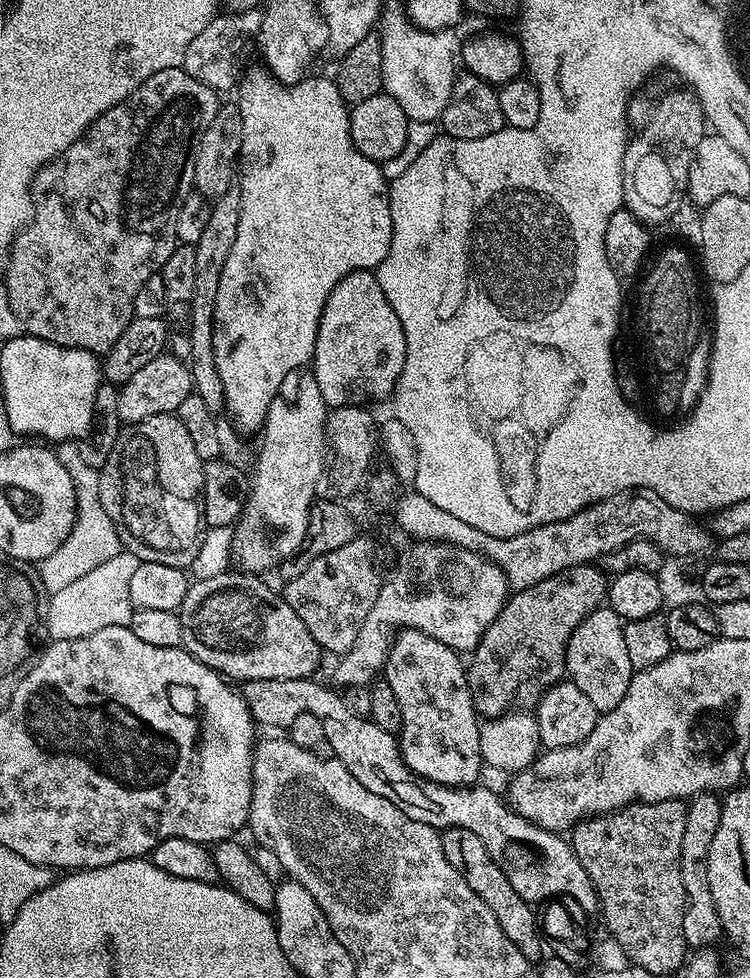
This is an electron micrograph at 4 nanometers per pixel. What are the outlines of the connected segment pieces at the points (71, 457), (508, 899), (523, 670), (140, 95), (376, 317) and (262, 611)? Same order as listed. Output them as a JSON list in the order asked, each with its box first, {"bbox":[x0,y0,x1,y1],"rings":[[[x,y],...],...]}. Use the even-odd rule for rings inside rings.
[{"bbox":[39,443,123,595],"rings":[[[63,443],[57,449],[57,456],[62,466],[66,467],[71,480],[75,484],[76,492],[76,523],[71,528],[70,534],[61,547],[54,550],[54,554],[47,556],[39,563],[41,587],[49,595],[54,595],[63,590],[71,582],[76,582],[83,575],[88,574],[103,562],[108,562],[116,557],[123,549],[123,544],[118,538],[117,528],[110,521],[110,516],[102,507],[98,494],[99,471],[88,466],[79,459],[79,452],[73,443]]]},{"bbox":[440,827,544,961],"rings":[[[452,827],[445,829],[441,833],[440,845],[442,846],[444,855],[446,855],[446,860],[459,873],[463,874],[467,885],[493,911],[498,924],[502,928],[502,932],[506,934],[510,942],[515,944],[518,950],[521,950],[522,954],[526,955],[528,960],[537,961],[542,948],[544,952],[544,942],[540,933],[536,912],[534,914],[531,909],[533,908],[531,903],[524,900],[514,890],[514,886],[510,885],[508,875],[494,862],[493,856],[486,850],[486,846],[482,840],[473,831],[466,830],[464,827]]]},{"bbox":[467,563,609,718],"rings":[[[595,563],[579,564],[573,568],[562,570],[542,582],[529,588],[513,591],[504,608],[494,618],[494,622],[480,639],[480,645],[471,653],[467,665],[468,685],[472,691],[472,703],[481,717],[491,718],[502,716],[509,710],[524,710],[535,705],[540,697],[553,684],[559,684],[566,676],[564,659],[566,646],[570,642],[570,634],[574,634],[584,619],[594,609],[605,603],[608,595],[609,577]]]},{"bbox":[6,67,221,354],"rings":[[[183,67],[158,70],[158,74],[150,74],[150,78],[146,78],[146,82],[139,84],[126,99],[118,102],[118,106],[103,112],[87,128],[83,136],[78,137],[67,150],[48,161],[47,164],[43,164],[36,171],[35,178],[30,181],[34,211],[30,217],[30,222],[16,233],[6,263],[6,270],[8,270],[6,287],[10,306],[27,335],[37,336],[39,340],[45,340],[63,348],[84,348],[93,354],[105,354],[114,346],[114,342],[118,341],[122,332],[126,330],[127,324],[133,320],[136,293],[151,275],[161,271],[161,268],[166,264],[167,258],[178,245],[176,238],[178,210],[188,193],[193,191],[194,188],[192,183],[194,178],[194,154],[192,148],[206,125],[214,118],[215,111],[220,106],[221,101],[218,99],[217,92],[210,86],[198,82],[198,78],[190,78],[190,74],[186,74]],[[132,148],[136,148],[136,240],[132,240],[132,236],[124,236],[124,232],[120,232],[120,220],[116,220],[116,196],[120,196],[120,176],[124,176],[124,164],[128,164],[128,156],[132,156]]]},{"bbox":[310,271,406,407],"rings":[[[375,271],[346,274],[334,286],[322,310],[310,361],[327,407],[364,406],[367,400],[389,399],[395,393],[405,362],[406,334],[402,334],[402,322],[398,322],[394,306],[390,306],[382,286],[378,286]]]},{"bbox":[179,570,322,681],"rings":[[[229,570],[214,578],[198,580],[188,585],[188,593],[179,608],[182,622],[182,648],[192,655],[193,661],[223,673],[229,681],[249,680],[303,680],[311,677],[316,663],[322,657],[322,649],[306,630],[302,618],[290,610],[283,595],[267,588],[256,576]]]}]

